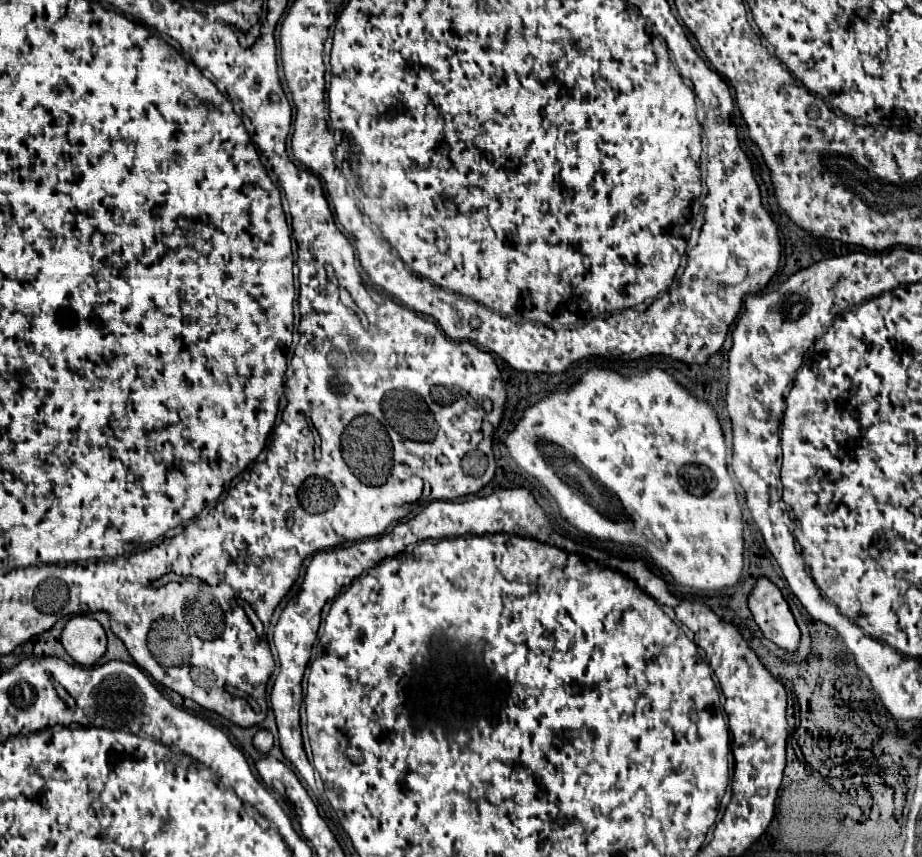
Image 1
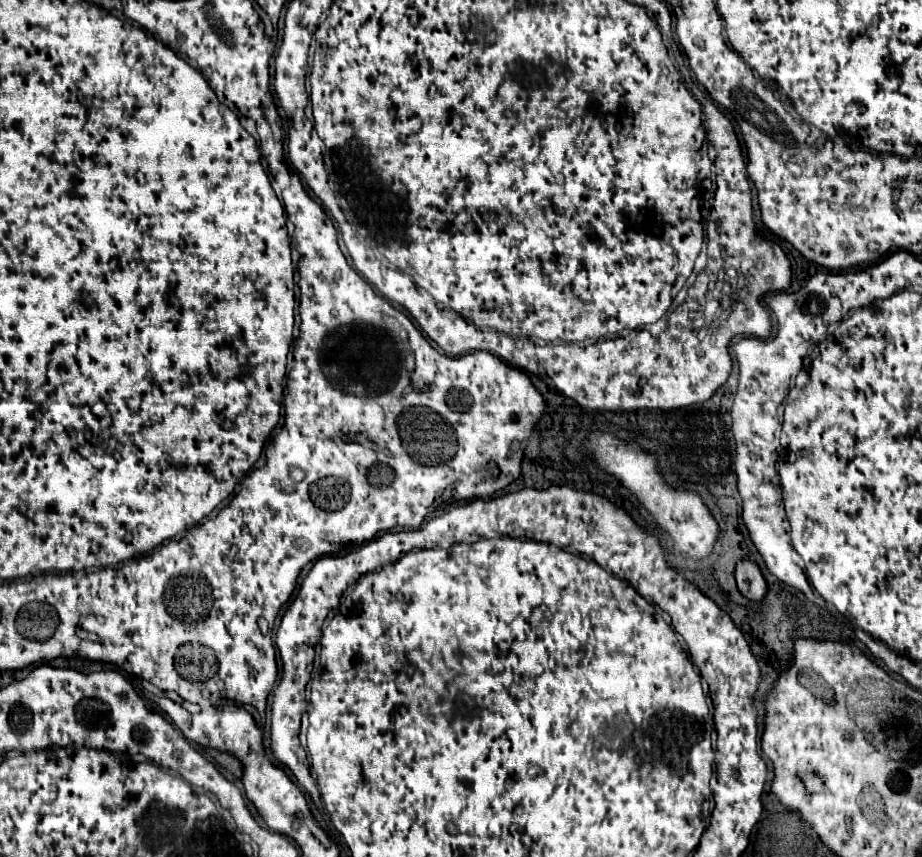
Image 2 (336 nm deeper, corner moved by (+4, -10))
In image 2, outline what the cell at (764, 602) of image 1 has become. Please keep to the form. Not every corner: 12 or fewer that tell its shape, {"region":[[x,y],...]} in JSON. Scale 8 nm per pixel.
{"region":[[748,559],[736,563],[740,593],[760,603],[768,591],[760,567]]}

